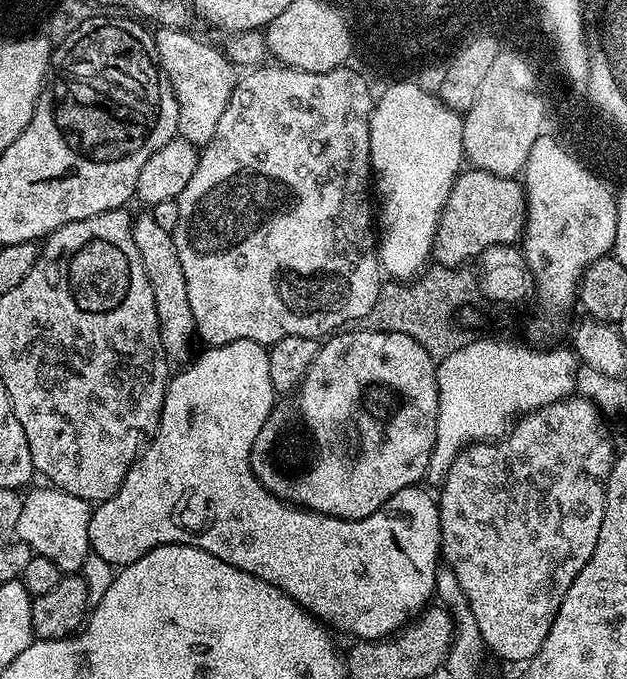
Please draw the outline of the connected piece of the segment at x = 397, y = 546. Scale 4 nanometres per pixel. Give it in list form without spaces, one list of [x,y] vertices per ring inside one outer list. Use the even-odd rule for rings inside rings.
[[[239,340],[229,344],[208,346],[203,350],[205,352],[200,357],[197,355],[191,363],[184,366],[189,366],[189,368],[182,369],[177,376],[175,373],[169,379],[156,435],[152,437],[148,447],[132,464],[132,469],[126,474],[118,494],[114,494],[108,500],[99,501],[92,508],[92,517],[88,527],[88,542],[91,551],[104,558],[110,565],[123,566],[132,564],[135,560],[143,560],[147,552],[154,550],[160,544],[194,546],[206,550],[206,554],[214,554],[214,558],[222,558],[222,562],[230,562],[230,566],[234,566],[238,570],[262,578],[262,582],[266,582],[270,586],[278,586],[287,596],[294,598],[294,602],[298,602],[298,606],[305,608],[311,616],[315,616],[317,620],[337,633],[339,633],[338,631],[353,632],[353,637],[362,640],[382,640],[399,632],[405,624],[409,623],[410,618],[429,607],[435,593],[435,572],[440,556],[440,505],[437,497],[433,493],[431,496],[424,486],[413,486],[406,490],[398,490],[398,494],[394,494],[377,512],[366,518],[343,520],[289,504],[288,501],[280,500],[274,494],[270,494],[270,490],[266,490],[262,486],[262,482],[258,482],[252,469],[254,438],[258,438],[258,430],[262,430],[262,426],[269,423],[271,416],[268,415],[272,412],[272,403],[278,400],[278,394],[270,382],[268,348],[253,340]]]

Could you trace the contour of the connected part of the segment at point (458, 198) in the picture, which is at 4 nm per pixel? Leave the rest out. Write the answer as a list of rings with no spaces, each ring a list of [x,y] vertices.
[[[465,167],[446,198],[432,243],[432,260],[442,267],[458,268],[467,265],[467,260],[475,261],[490,246],[516,244],[523,237],[527,218],[524,186],[519,179]]]

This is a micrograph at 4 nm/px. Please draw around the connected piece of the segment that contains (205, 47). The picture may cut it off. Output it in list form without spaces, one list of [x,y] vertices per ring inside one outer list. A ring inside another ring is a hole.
[[[157,27],[154,32],[156,56],[160,59],[160,71],[172,84],[178,102],[178,132],[191,144],[203,146],[214,138],[214,130],[218,130],[218,118],[226,111],[226,102],[230,102],[230,94],[238,79],[237,69],[223,51],[220,52],[212,44],[191,36],[191,31],[183,28]]]

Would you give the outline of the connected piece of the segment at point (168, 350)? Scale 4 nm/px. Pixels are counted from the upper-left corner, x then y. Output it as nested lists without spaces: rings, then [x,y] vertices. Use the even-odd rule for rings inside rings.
[[[150,214],[137,215],[133,219],[132,233],[138,254],[142,254],[142,266],[146,266],[146,278],[150,278],[150,290],[154,290],[164,352],[169,361],[187,361],[193,355],[192,340],[196,336],[196,323],[194,310],[190,310],[190,294],[186,294],[186,274],[182,274],[182,262],[178,262],[178,250],[174,246],[172,233],[162,230],[162,226],[158,226]]]

